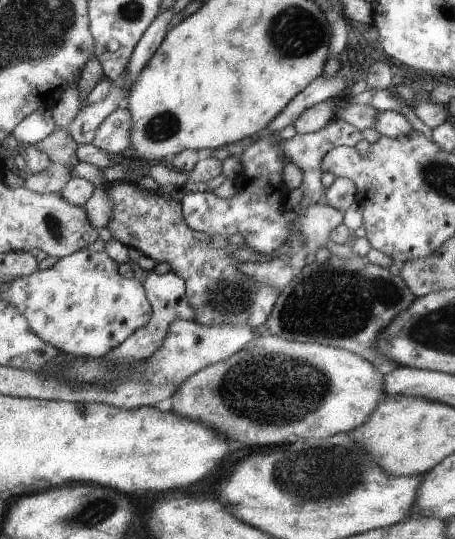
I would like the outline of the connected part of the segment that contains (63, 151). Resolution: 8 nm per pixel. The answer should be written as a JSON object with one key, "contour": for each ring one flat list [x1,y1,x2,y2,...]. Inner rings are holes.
{"contour":[[54,129,48,137,34,144,34,147,48,155,52,162,61,165,72,165,74,167,80,162,76,155,78,144,64,129]]}

